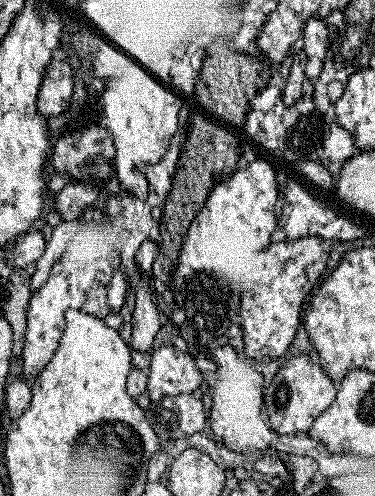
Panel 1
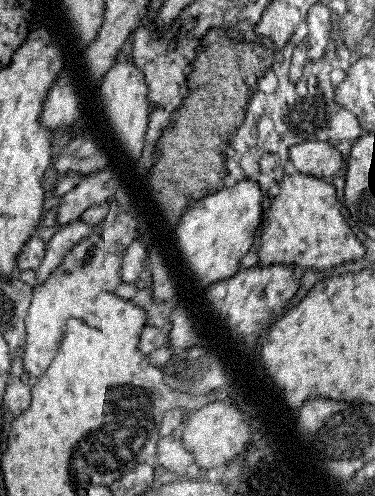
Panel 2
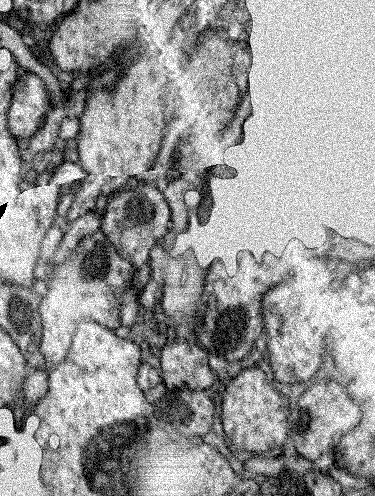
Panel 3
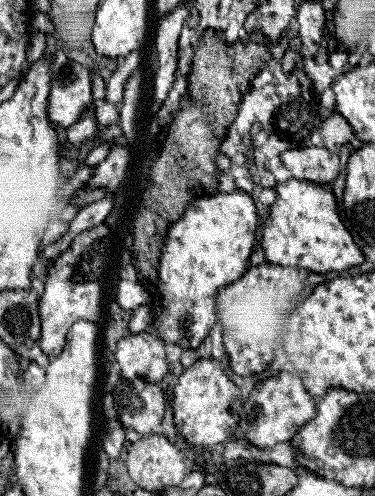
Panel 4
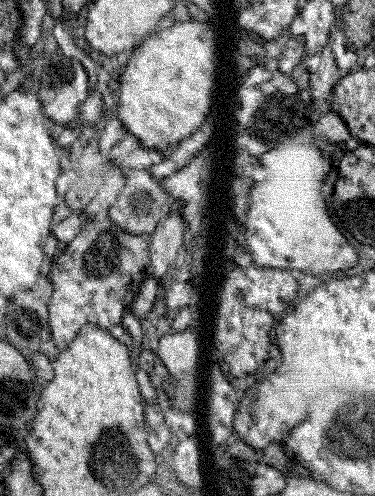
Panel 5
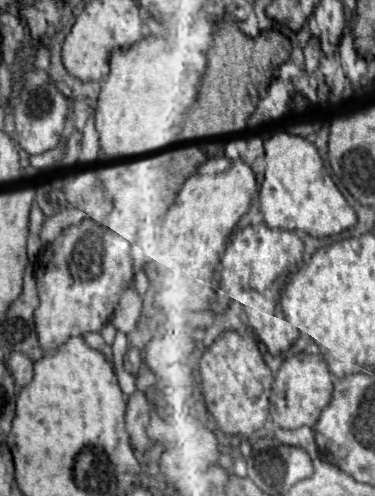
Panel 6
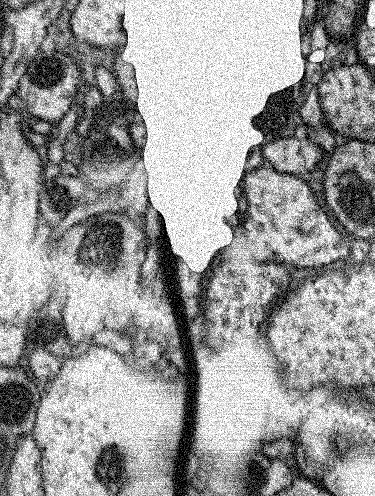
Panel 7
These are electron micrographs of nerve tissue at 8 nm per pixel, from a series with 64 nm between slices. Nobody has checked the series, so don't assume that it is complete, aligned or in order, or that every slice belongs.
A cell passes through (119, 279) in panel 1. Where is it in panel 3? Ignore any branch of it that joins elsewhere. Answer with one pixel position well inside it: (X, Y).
(128, 302)

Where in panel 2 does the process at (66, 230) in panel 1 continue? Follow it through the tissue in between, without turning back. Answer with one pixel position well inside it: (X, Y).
(69, 236)

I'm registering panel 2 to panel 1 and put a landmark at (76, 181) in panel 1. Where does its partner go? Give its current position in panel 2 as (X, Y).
(79, 190)

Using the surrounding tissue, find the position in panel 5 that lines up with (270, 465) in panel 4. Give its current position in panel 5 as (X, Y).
(265, 467)

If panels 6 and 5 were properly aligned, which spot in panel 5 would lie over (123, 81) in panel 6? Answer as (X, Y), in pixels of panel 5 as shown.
(150, 55)

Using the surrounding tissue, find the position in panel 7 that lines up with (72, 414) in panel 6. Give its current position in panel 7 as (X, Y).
(94, 412)

